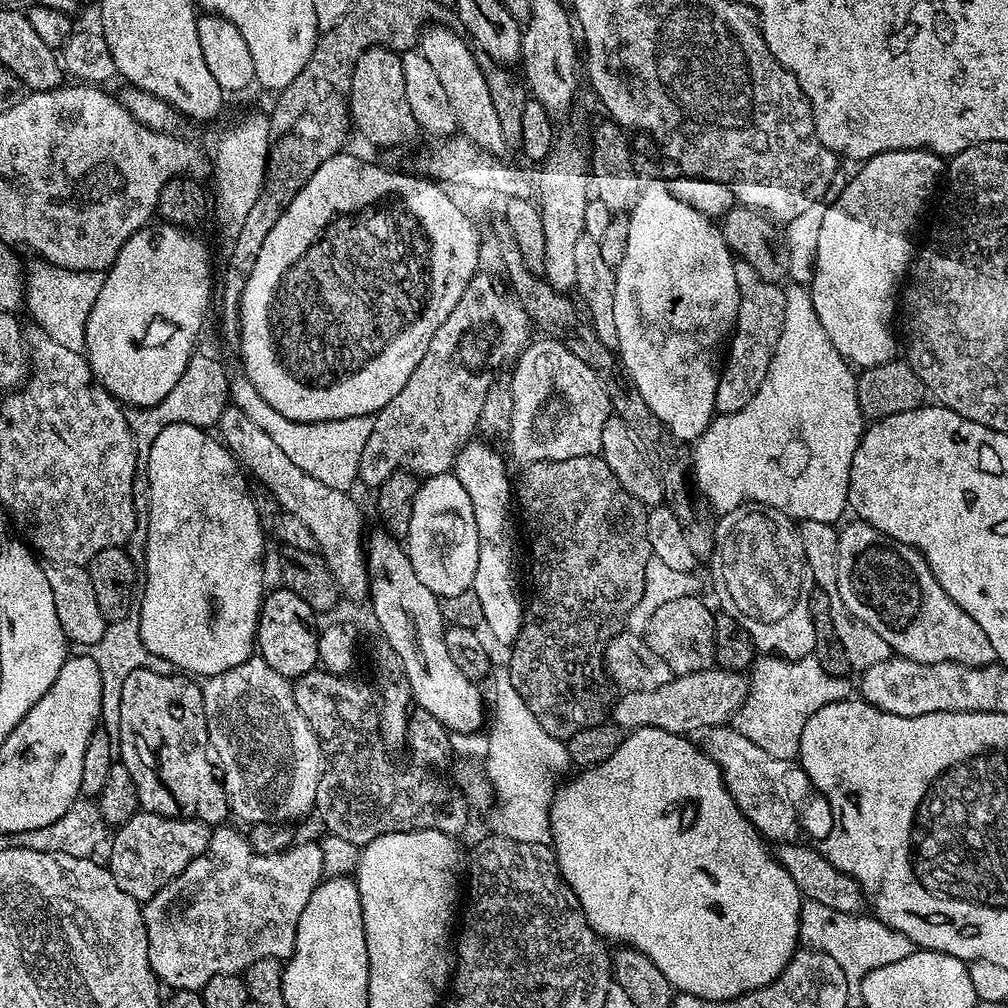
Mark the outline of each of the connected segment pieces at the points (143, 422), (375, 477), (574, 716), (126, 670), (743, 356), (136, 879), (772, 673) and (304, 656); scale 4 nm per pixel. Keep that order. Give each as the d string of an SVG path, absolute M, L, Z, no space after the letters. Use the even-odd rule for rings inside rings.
M193 354L182 378L178 378L178 386L162 398L153 408L133 408L128 416L128 425L136 439L136 469L134 482L140 486L148 479L148 463L150 462L150 446L162 430L171 424L189 424L205 430L212 430L219 425L224 409L229 407L230 376L224 373L219 362L212 356Z
M478 274L469 282L462 298L458 298L458 306L450 310L450 318L446 318L446 322L434 330L434 338L430 338L430 346L426 354L422 354L422 362L414 366L402 390L398 390L398 394L386 402L382 411L375 413L374 430L362 449L358 477L359 483L364 483L369 490L379 488L395 472L412 472L418 478L427 478L453 471L462 445L477 431L486 394L497 375L495 372L503 364L511 365L516 361L534 336L534 324L528 313L500 282L497 277L487 274Z
M599 454L534 462L523 465L521 472L514 480L514 508L523 535L528 535L532 597L526 600L522 630L510 645L512 657L506 675L514 690L522 694L530 714L538 718L542 730L554 740L567 742L580 730L604 722L609 715L613 689L604 670L604 645L621 631L628 611L642 596L646 562L654 559L650 538L646 538L648 508L614 478L614 470Z
M136 610L126 618L111 621L105 627L100 641L91 645L90 654L94 662L98 662L98 670L102 674L102 706L100 707L102 727L106 730L106 734L110 734L110 751L118 758L122 754L122 686L134 670L159 669L162 661L146 650L140 633L140 614Z
M737 259L734 266L734 278L738 282L738 314L726 355L722 360L720 381L716 391L716 412L727 414L742 410L750 398L762 386L768 376L768 367L774 358L779 334L782 333L783 315L786 309L784 288L780 284L771 284L763 280L745 260Z
M138 811L115 829L116 837L114 832L111 837L112 853L106 859L106 867L114 882L118 882L126 894L147 902L207 850L213 831L213 825L201 820L179 820L173 816Z
M771 654L757 655L746 676L748 690L734 717L734 727L774 758L795 761L806 722L822 706L849 699L854 684L848 676L831 676L813 654L800 660L785 660Z
M277 586L263 597L260 605L260 617L256 627L256 648L258 654L266 662L266 666L278 670L287 680L295 681L296 677L313 671L317 667L318 627L316 628L317 613L298 594L288 588Z

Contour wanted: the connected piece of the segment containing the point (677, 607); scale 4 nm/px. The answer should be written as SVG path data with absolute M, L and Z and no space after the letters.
M699 595L686 598L674 598L672 602L665 602L654 616L650 618L648 629L643 637L650 650L670 666L673 674L685 676L691 672L701 672L713 667L716 655L714 654L714 626L716 617L713 609L708 609L700 601Z

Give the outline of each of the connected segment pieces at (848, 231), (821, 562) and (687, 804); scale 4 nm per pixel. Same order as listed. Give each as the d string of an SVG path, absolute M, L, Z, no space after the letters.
M903 148L897 152L883 152L863 161L861 168L864 169L849 179L842 194L838 195L838 200L828 206L826 218L822 218L810 293L821 326L837 348L838 354L849 365L863 370L893 359L892 347L898 344L898 340L897 337L896 340L892 337L892 315L895 312L897 315L898 289L909 275L914 259L912 227L915 226L920 211L927 206L932 191L933 196L937 191L946 164L927 148Z
M813 520L799 521L798 531L802 550L806 550L806 562L810 562L812 571L812 583L815 587L826 590L826 599L830 602L830 618L834 622L834 634L842 642L846 650L849 669L863 670L870 666L878 666L878 662L886 662L894 655L892 647L882 638L878 638L875 630L870 630L866 622L854 618L844 608L842 594L838 594L838 538L839 531L833 525L826 522L814 522Z
M638 728L627 733L622 746L606 762L593 768L577 771L576 777L550 800L548 817L552 839L550 847L556 853L556 864L560 874L580 900L582 910L597 936L620 946L637 948L666 974L676 992L694 994L707 1000L733 1000L747 992L764 988L782 974L798 951L800 939L800 906L802 897L794 878L779 864L764 836L756 831L755 825L744 816L735 804L724 784L719 766L704 752L703 748L692 744L687 735L667 732L657 728Z

